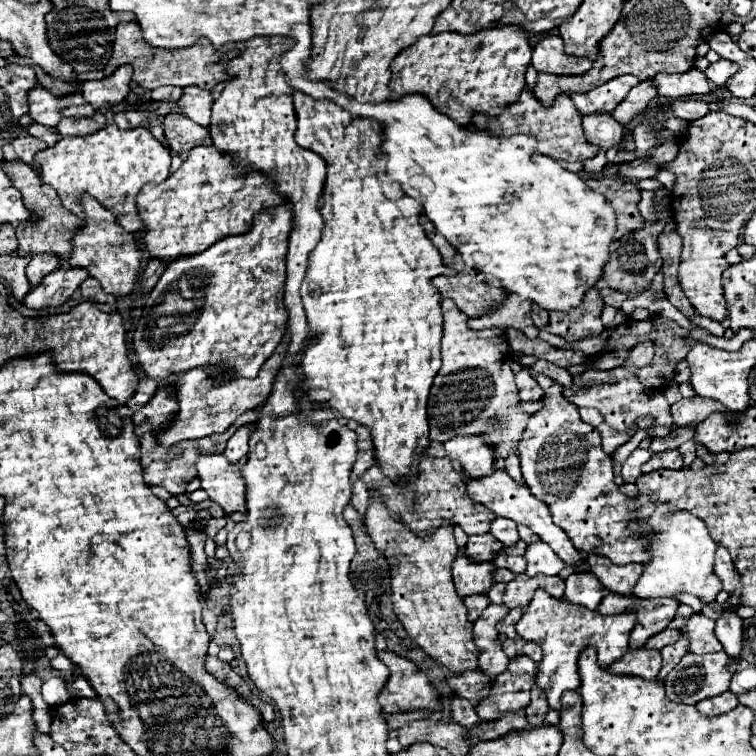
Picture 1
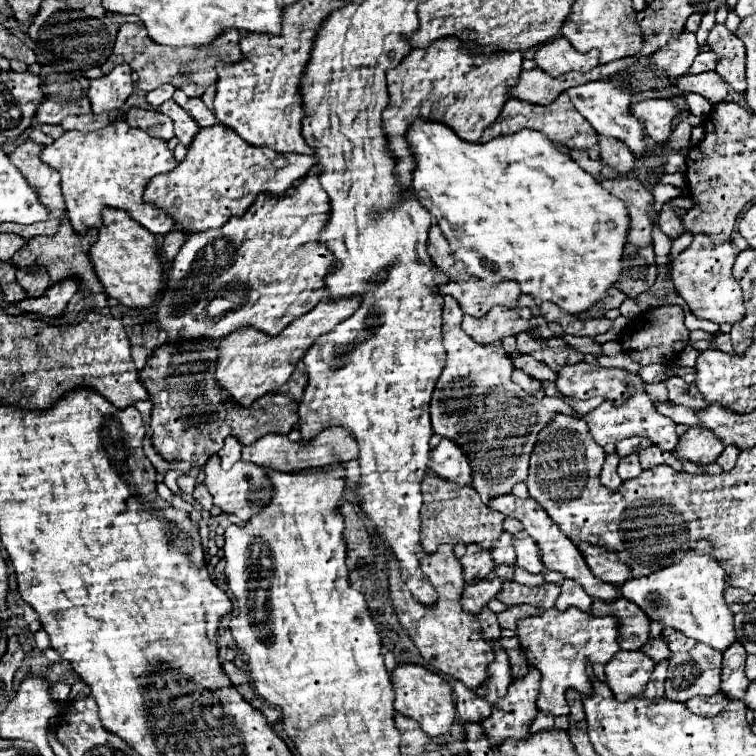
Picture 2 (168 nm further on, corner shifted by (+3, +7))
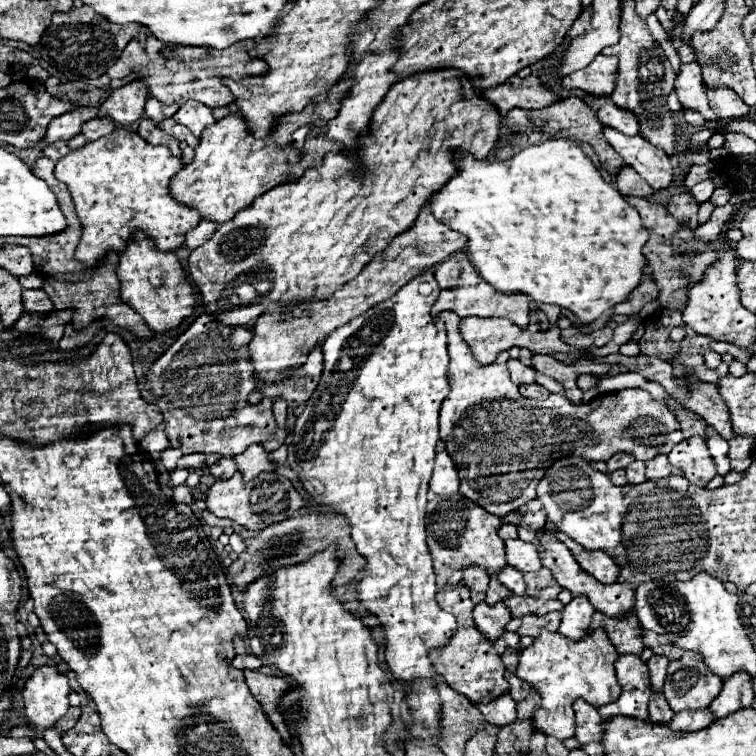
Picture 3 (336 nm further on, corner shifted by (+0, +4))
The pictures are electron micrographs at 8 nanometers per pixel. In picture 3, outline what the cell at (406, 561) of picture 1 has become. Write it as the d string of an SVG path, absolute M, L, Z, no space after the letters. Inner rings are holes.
M459 584L441 588L437 592L437 602L443 610L453 612L453 616L457 618L457 626L459 626L457 632L453 634L451 642L445 648L429 652L429 658L431 658L437 674L443 678L445 684L455 688L455 692L467 696L473 704L487 704L489 700L497 700L497 696L503 696L509 690L509 682L503 676L505 666L503 666L499 654L495 652L493 644L489 640L485 640L485 636L473 624L471 612L473 612L475 604L469 598L469 588L463 588Z

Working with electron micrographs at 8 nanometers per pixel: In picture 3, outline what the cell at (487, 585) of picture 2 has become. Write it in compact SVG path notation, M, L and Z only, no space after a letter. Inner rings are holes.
M481 602L473 610L473 620L475 620L477 630L485 638L489 638L489 642L495 642L503 636L505 626L511 620L511 612L503 602L499 602L495 606L487 606L485 602Z

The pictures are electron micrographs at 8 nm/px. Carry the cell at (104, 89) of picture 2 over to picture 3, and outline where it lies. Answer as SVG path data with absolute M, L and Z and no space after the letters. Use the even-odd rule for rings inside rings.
M135 80L127 86L121 86L111 92L111 96L101 104L99 116L109 116L121 126L129 126L143 118L145 100L149 96L149 88L143 80Z

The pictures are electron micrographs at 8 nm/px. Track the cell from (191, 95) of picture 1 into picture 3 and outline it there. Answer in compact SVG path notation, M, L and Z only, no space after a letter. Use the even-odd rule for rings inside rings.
M189 100L185 106L181 106L173 118L179 124L187 126L193 132L193 136L197 136L197 138L201 138L201 132L205 130L205 126L215 122L211 110L207 106L203 106L201 102L195 102L195 100Z

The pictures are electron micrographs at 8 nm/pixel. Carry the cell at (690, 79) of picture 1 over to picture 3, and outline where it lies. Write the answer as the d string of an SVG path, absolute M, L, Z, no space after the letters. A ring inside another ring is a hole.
M715 88L707 92L709 96L709 104L713 106L713 112L723 118L723 120L735 120L735 118L745 118L751 108L729 88Z

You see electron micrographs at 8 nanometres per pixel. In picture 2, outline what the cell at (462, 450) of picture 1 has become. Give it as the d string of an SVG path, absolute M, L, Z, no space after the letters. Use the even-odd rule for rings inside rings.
M442 439L440 445L436 447L436 451L432 449L430 459L432 459L432 463L428 469L432 473L436 473L438 477L444 477L444 479L460 483L460 485L468 485L472 481L470 461L468 461L466 453L462 453L462 449L458 449L458 445L454 445L454 441Z

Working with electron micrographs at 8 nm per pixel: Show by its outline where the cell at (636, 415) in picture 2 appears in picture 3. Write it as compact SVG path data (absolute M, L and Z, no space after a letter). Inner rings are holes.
M443 312L441 320L445 322L449 336L451 360L447 380L451 392L441 406L439 436L445 442L447 454L457 466L461 480L459 494L475 504L481 504L481 508L485 508L489 514L503 518L537 498L535 488L539 480L479 482L481 478L509 472L547 470L557 460L571 454L579 454L589 462L607 462L617 452L633 454L635 460L649 460L659 454L669 454L675 444L683 442L683 432L673 412L663 402L653 400L653 396L641 388L607 392L601 394L601 398L597 396L581 406L573 406L563 394L551 394L547 402L527 400L527 404L505 404L509 400L517 400L519 392L509 378L509 354L501 352L495 364L479 366L467 344L461 340L459 316L455 312ZM485 400L501 402L497 402L497 410L471 410L477 404L485 404Z

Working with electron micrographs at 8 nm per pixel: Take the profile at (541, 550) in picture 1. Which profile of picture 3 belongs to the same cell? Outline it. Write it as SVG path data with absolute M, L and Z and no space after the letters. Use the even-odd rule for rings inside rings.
M505 540L505 550L507 550L507 562L519 572L525 574L541 568L541 558L537 554L535 544L523 540Z

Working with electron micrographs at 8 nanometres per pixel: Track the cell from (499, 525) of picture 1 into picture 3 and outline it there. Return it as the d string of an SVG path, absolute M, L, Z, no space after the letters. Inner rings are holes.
M507 566L499 576L501 584L505 584L515 596L523 596L525 594L525 582L523 582L523 574L511 566Z

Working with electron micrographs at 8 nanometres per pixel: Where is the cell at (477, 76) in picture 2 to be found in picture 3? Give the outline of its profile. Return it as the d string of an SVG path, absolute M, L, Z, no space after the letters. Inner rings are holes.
M457 70L421 72L421 74L415 74L415 76L409 76L409 78L401 80L401 82L395 82L389 88L389 92L385 94L383 102L373 112L369 134L361 138L361 164L365 166L365 178L357 180L355 176L349 176L349 168L353 168L353 160L349 160L349 156L341 156L341 152L339 154L327 152L319 166L311 166L311 168L305 170L305 174L299 180L293 180L293 182L287 182L287 184L279 184L273 190L269 190L267 194L259 196L249 208L237 212L237 216L233 220L229 220L229 224L221 224L209 242L205 242L203 246L195 248L191 252L191 256L189 256L189 274L191 274L193 282L199 282L199 292L201 292L199 296L203 298L203 302L205 304L215 304L215 320L219 324L225 324L225 326L235 326L235 324L247 326L247 324L253 324L257 320L257 316L261 316L265 312L265 304L281 300L291 308L297 302L309 302L309 300L331 296L337 288L341 288L343 284L353 280L365 268L365 264L369 264L373 260L375 254L383 252L397 234L401 234L401 232L405 232L405 230L409 230L413 226L413 222L419 216L419 210L425 206L425 202L429 202L429 196L433 196L433 192L439 192L443 188L443 184L447 184L449 176L457 174L457 166L453 162L455 160L453 152L457 148L473 154L479 160L485 160L489 156L489 152L493 150L495 142L499 140L501 116L487 100L481 98L481 92L475 92L475 80L469 80L467 76L465 78L462 77L463 74L457 72Z

